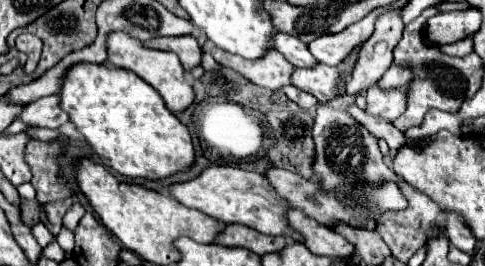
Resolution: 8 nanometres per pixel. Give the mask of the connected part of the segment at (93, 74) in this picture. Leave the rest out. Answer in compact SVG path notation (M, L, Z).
M77 62L61 76L59 106L85 136L101 162L129 178L167 178L193 162L189 130L165 108L163 98L143 78L125 68Z

